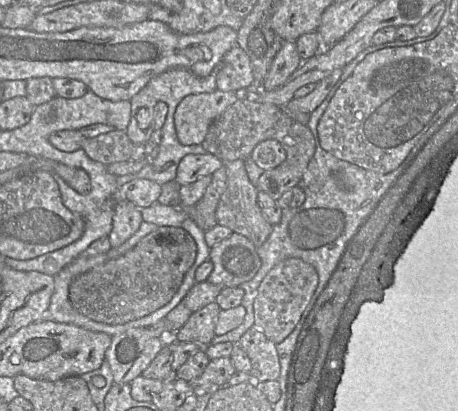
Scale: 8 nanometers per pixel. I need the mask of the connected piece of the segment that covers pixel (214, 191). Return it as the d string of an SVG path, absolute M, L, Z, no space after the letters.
M222 166L211 174L211 182L203 197L190 208L190 217L203 231L207 231L217 225L216 208L221 194L226 188L227 172Z

